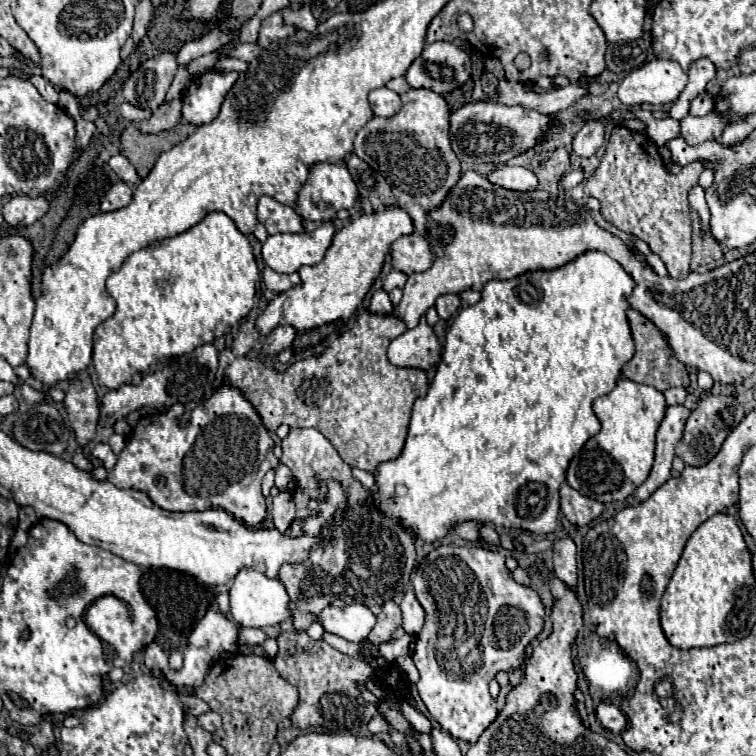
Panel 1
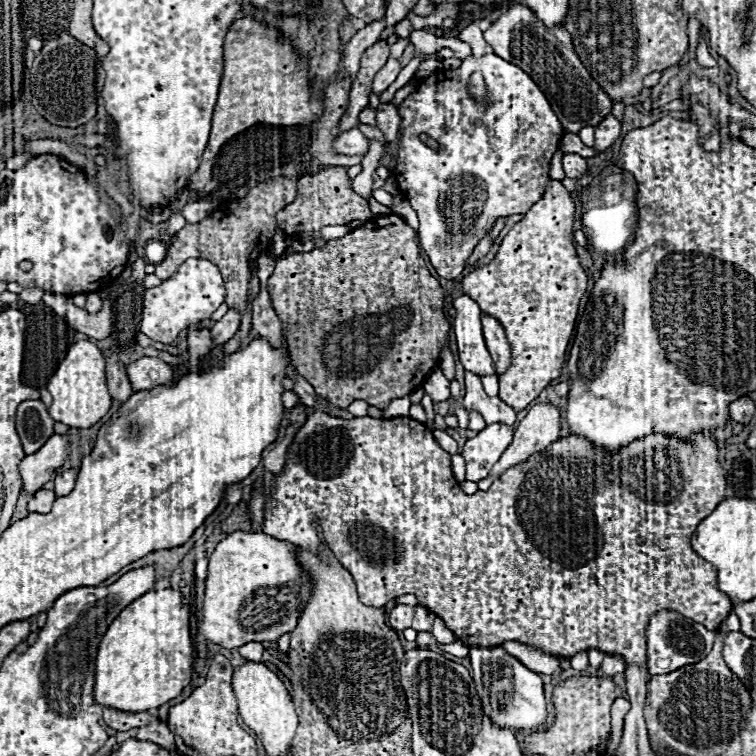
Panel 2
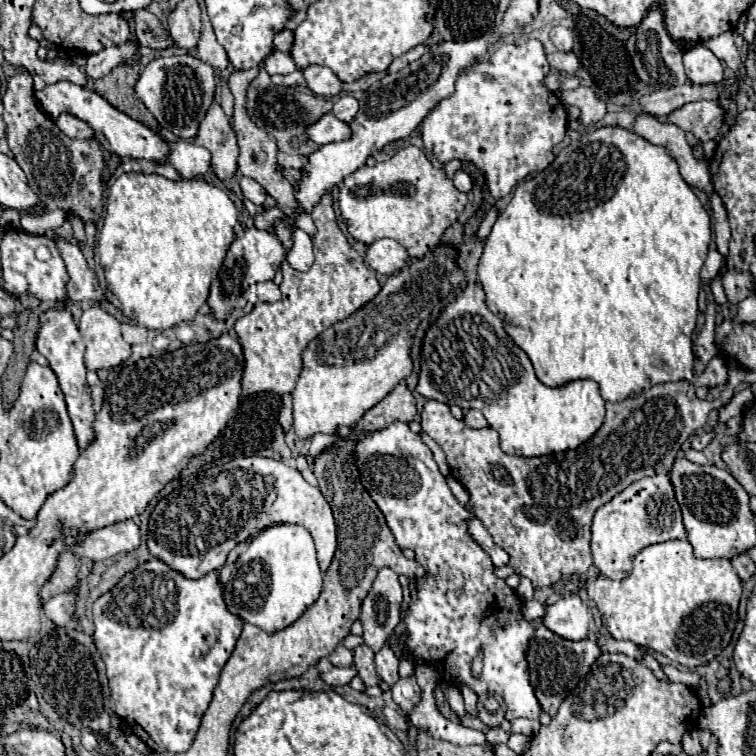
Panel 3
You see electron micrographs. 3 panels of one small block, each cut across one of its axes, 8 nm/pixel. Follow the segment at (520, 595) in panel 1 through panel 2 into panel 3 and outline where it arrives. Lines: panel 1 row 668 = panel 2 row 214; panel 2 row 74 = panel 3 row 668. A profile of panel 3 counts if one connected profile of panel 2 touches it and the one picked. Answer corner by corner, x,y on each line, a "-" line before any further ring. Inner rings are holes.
394,422
380,432
372,432
364,436
356,446
356,462
362,472
362,484
382,510
396,544
400,548
412,548
416,552
416,562
428,570
422,578
412,580
418,588
410,588
412,604
404,616
406,622
406,646
408,650
422,658
430,668
434,668
440,680
450,682
454,686
468,684
476,694
498,694
506,702
506,720
516,718
538,718
542,708
536,700
534,688
528,680
528,660
526,650
536,628
542,624
542,618
532,622
522,620
524,602
518,594
506,584
504,578
494,574
494,564
486,550
470,536
468,520
472,520
472,512
462,506
452,490
446,484
446,478
440,474
430,448
414,434
408,424
-
478,650
484,652
484,670
482,678
474,678
470,672
472,660
478,656

